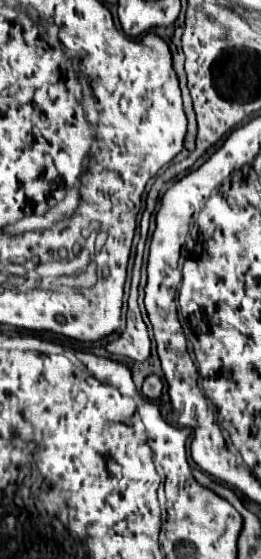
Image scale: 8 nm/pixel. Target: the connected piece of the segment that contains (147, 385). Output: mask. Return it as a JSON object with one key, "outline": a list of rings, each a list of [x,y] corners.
{"outline":[[[149,375],[149,377],[145,379],[145,383],[143,383],[141,391],[143,391],[143,395],[145,395],[147,399],[151,399],[151,401],[157,401],[157,399],[161,397],[163,383],[161,383],[161,379],[159,379],[157,375]]]}

